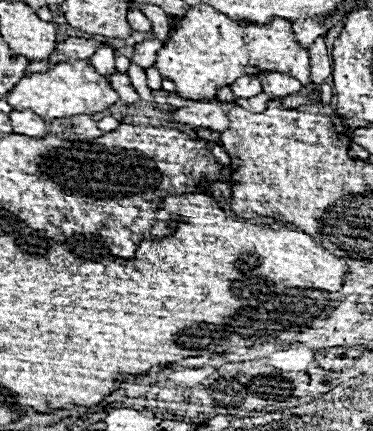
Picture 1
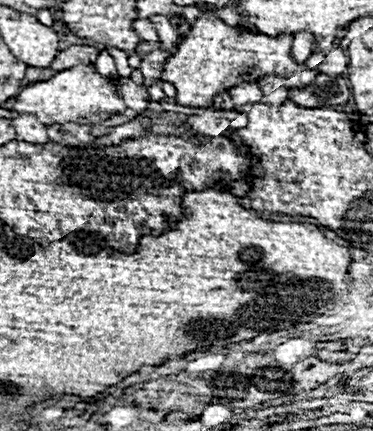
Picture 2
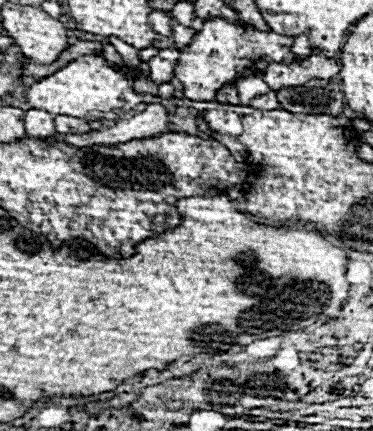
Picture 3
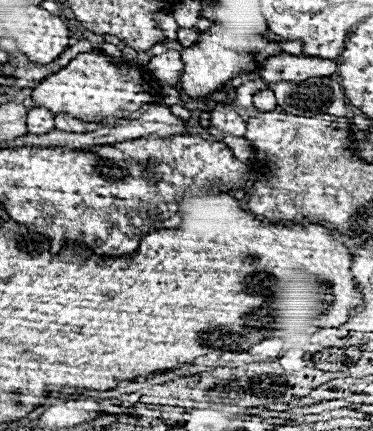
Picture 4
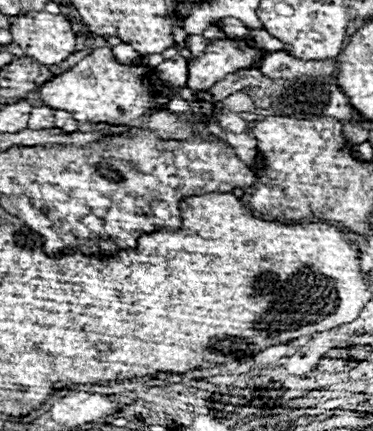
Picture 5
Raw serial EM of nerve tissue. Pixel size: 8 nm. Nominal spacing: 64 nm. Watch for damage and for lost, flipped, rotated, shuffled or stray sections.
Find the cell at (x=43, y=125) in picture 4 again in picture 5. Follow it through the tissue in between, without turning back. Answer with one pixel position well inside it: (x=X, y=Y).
(x=41, y=118)

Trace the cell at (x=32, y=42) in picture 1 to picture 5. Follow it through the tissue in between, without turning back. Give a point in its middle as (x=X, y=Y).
(x=45, y=37)

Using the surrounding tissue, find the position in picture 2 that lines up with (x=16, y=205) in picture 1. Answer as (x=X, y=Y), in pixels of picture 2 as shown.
(x=0, y=209)

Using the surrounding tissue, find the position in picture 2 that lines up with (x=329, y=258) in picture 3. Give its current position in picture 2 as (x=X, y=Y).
(x=336, y=252)

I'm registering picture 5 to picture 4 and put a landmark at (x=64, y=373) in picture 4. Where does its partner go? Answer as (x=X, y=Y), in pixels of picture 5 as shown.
(x=63, y=370)

